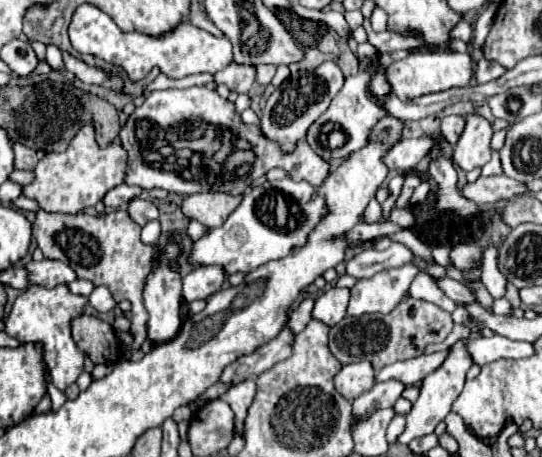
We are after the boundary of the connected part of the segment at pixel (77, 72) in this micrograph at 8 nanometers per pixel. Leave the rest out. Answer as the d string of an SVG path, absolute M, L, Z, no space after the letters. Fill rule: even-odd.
M63 53L63 59L65 59L65 69L71 71L77 79L81 79L83 83L95 83L95 85L103 85L103 87L113 87L115 91L121 89L121 79L115 77L115 79L109 79L105 71L97 69L97 67L89 67L85 65L83 61L71 57L69 53Z

